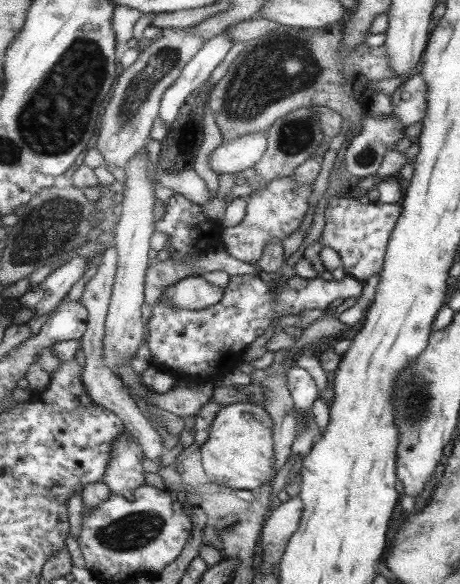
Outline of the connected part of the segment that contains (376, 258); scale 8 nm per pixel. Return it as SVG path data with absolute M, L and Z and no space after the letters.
M341 195L327 202L324 209L324 226L318 241L322 247L330 247L337 253L347 276L365 281L383 270L388 239L401 212L399 203L381 203L372 199L368 204L361 204L356 198Z

